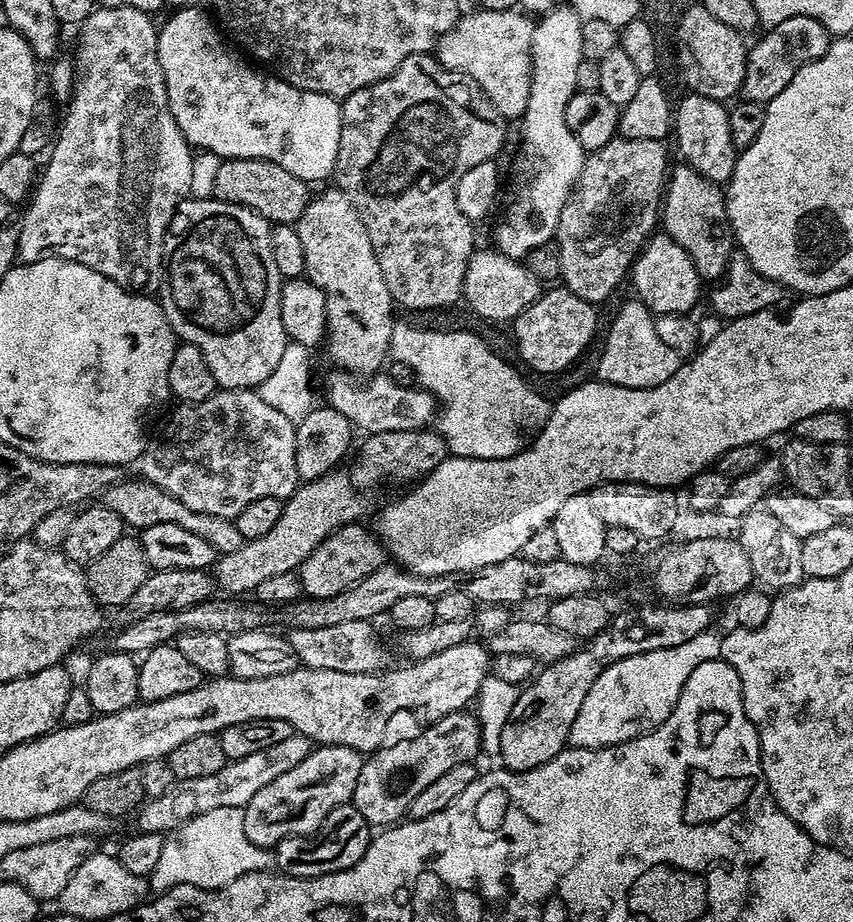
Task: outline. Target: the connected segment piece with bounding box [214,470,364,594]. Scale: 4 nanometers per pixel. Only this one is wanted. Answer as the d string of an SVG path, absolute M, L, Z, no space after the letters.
M333 470L322 478L309 480L297 487L296 493L283 501L284 509L274 526L262 538L245 540L238 550L225 552L214 565L214 580L228 594L255 593L266 578L296 572L300 564L331 532L357 523L364 512L364 500L347 471Z

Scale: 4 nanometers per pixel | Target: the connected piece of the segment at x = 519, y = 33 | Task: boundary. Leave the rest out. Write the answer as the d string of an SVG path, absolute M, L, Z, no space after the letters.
M520 10L479 11L461 15L456 25L436 41L434 55L443 68L467 78L479 88L501 116L519 121L530 99L533 17Z

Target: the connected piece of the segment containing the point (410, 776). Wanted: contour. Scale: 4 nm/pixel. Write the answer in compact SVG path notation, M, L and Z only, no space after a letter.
M468 710L446 714L446 718L434 722L422 734L410 736L406 742L398 742L398 746L388 744L371 753L365 759L362 770L358 774L358 786L354 786L354 794L350 802L358 810L358 814L366 818L368 824L373 826L395 825L407 817L410 802L414 802L414 798L418 798L418 794L422 794L422 790L426 790L430 782L442 778L442 774L446 774L446 770L452 769L453 766L473 763L477 759L475 756L481 755L481 752L480 722L475 715Z

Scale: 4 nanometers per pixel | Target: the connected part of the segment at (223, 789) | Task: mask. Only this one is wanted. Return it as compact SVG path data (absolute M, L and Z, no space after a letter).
M293 734L275 746L266 746L266 750L258 750L258 754L246 754L246 758L229 760L222 766L222 770L217 770L215 774L210 774L206 778L177 780L170 786L170 790L166 790L166 794L145 799L140 805L139 831L171 834L186 822L198 818L198 814L207 814L209 810L244 808L250 802L250 798L254 798L258 790L262 790L262 786L270 786L274 778L286 774L286 770L292 769L293 766L298 766L302 758L312 753L313 747L314 741L310 738Z

